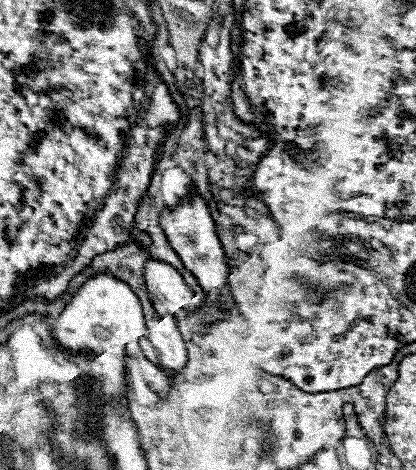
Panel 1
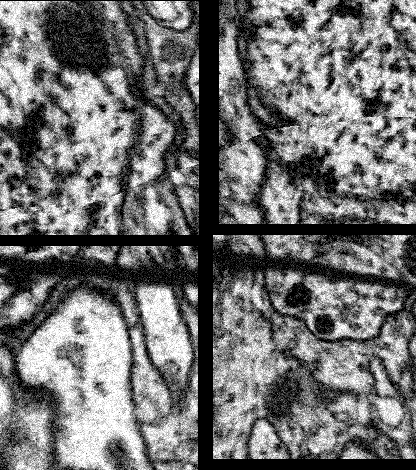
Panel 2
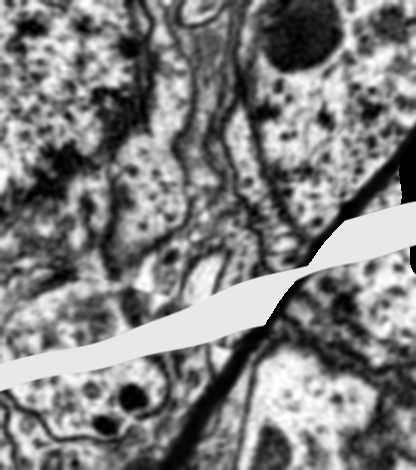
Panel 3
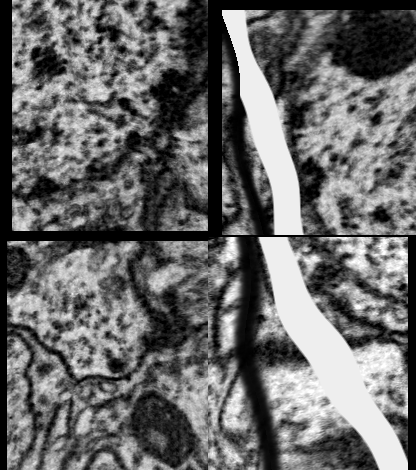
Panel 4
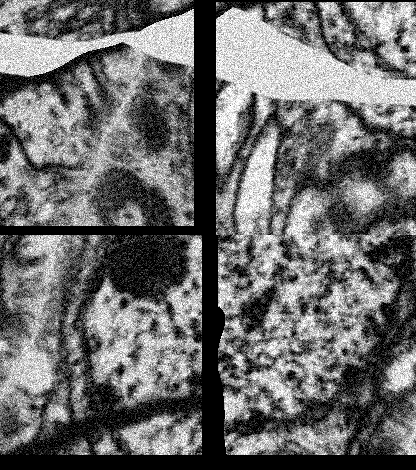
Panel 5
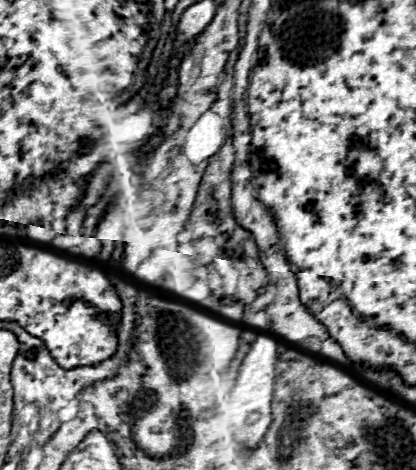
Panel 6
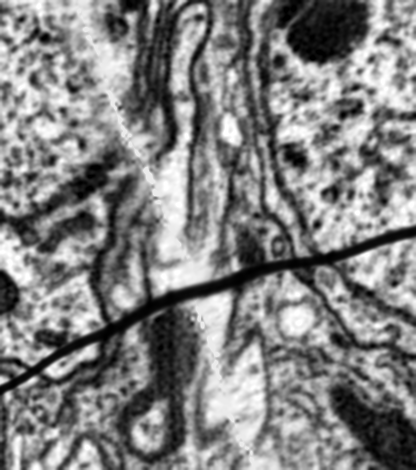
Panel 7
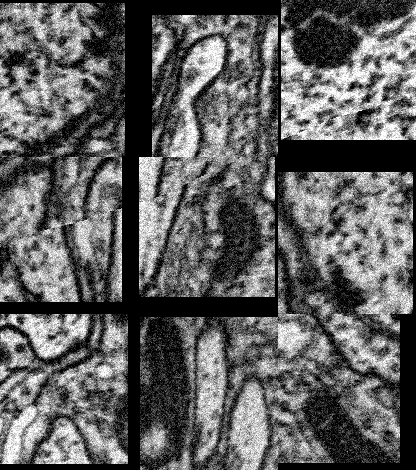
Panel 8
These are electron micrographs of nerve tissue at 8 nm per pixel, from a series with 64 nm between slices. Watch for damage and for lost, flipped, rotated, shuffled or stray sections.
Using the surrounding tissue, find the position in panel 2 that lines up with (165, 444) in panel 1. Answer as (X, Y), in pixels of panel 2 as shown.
(168, 456)

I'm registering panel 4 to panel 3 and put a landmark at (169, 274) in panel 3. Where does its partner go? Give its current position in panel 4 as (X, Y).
(208, 257)

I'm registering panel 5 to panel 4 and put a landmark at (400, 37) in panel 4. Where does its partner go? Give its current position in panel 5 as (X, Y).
(165, 255)

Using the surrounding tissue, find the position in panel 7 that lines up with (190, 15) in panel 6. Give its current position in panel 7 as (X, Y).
(191, 12)

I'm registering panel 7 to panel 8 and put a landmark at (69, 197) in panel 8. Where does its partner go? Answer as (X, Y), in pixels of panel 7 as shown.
(124, 234)

